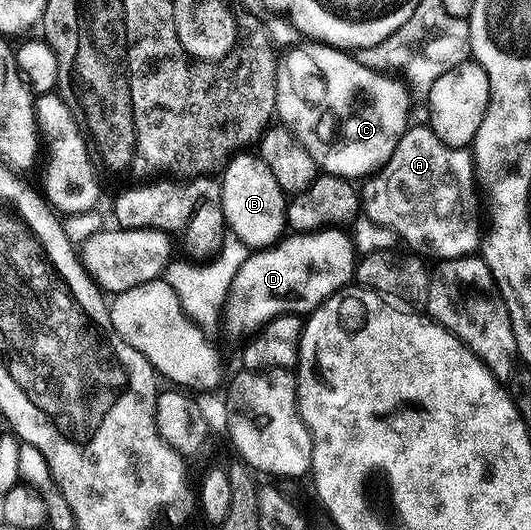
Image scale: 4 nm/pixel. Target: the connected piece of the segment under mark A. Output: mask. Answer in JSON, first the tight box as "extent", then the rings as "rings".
{"extent":[361,124,481,261],"rings":[[[426,124],[409,127],[393,155],[361,185],[361,213],[375,225],[392,229],[408,250],[428,258],[448,261],[474,254],[481,245],[481,197],[477,192],[475,162],[467,149],[449,147]]]}

